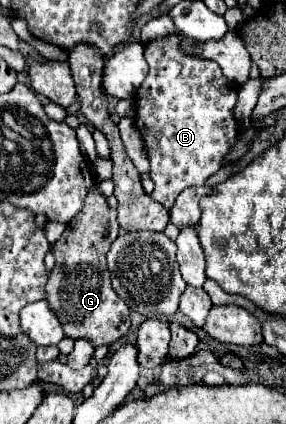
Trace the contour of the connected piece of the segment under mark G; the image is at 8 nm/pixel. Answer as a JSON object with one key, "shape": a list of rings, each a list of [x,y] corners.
{"shape":[[[95,189],[85,199],[85,207],[79,215],[75,215],[69,223],[65,233],[57,243],[53,243],[51,251],[55,255],[55,267],[51,269],[45,293],[47,303],[51,305],[53,313],[59,317],[65,337],[77,341],[87,339],[93,347],[109,347],[119,341],[127,329],[131,327],[129,307],[111,287],[111,277],[107,271],[107,249],[113,245],[119,233],[117,211],[109,209],[103,195]]]}

